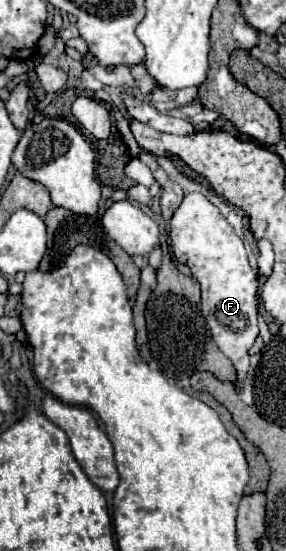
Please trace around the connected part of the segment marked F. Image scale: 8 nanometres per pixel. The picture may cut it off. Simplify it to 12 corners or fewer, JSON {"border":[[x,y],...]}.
{"border":[[202,193],[170,219],[176,261],[242,381],[258,337],[258,279]]}

